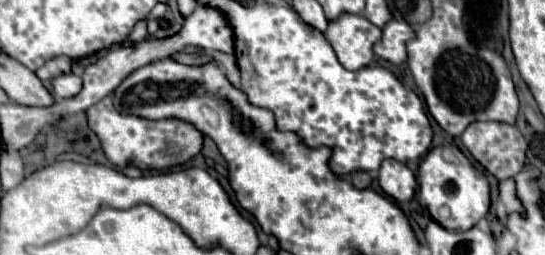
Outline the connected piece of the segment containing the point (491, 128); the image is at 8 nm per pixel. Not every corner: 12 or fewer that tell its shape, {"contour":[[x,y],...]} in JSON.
{"contour":[[469,125],[461,141],[499,181],[525,165],[527,141],[515,125]]}

